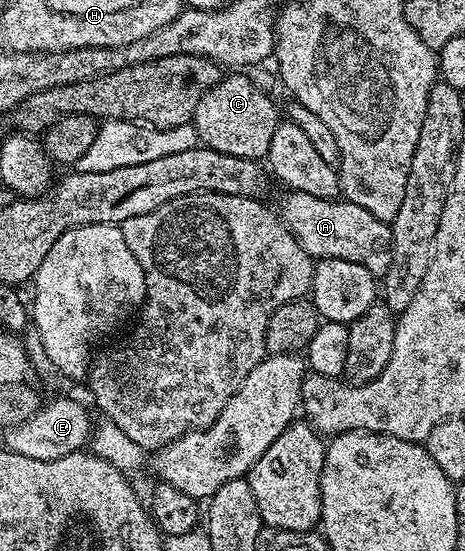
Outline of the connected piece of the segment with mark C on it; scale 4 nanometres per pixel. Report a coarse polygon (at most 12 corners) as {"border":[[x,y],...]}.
{"border":[[248,74],[198,102],[199,143],[263,161],[278,123]]}

